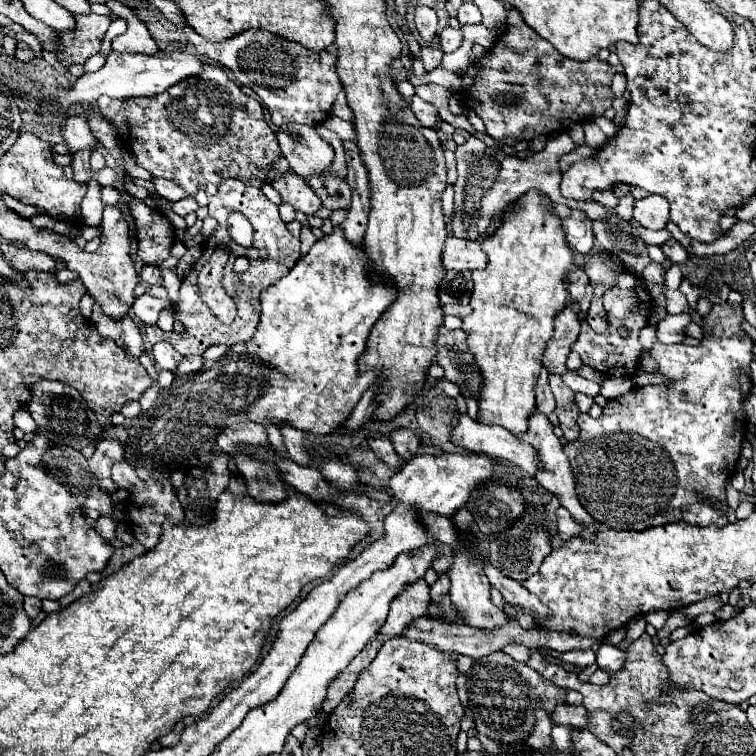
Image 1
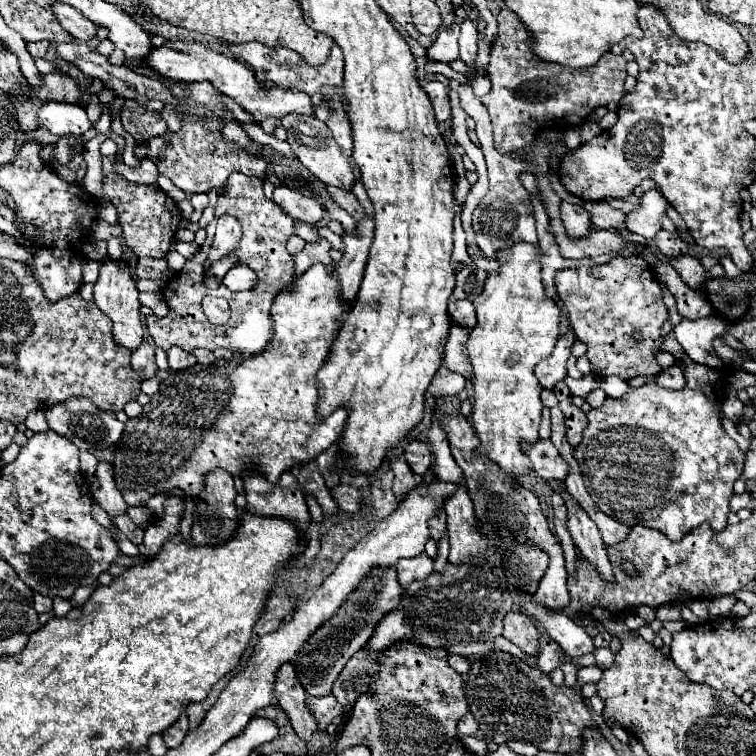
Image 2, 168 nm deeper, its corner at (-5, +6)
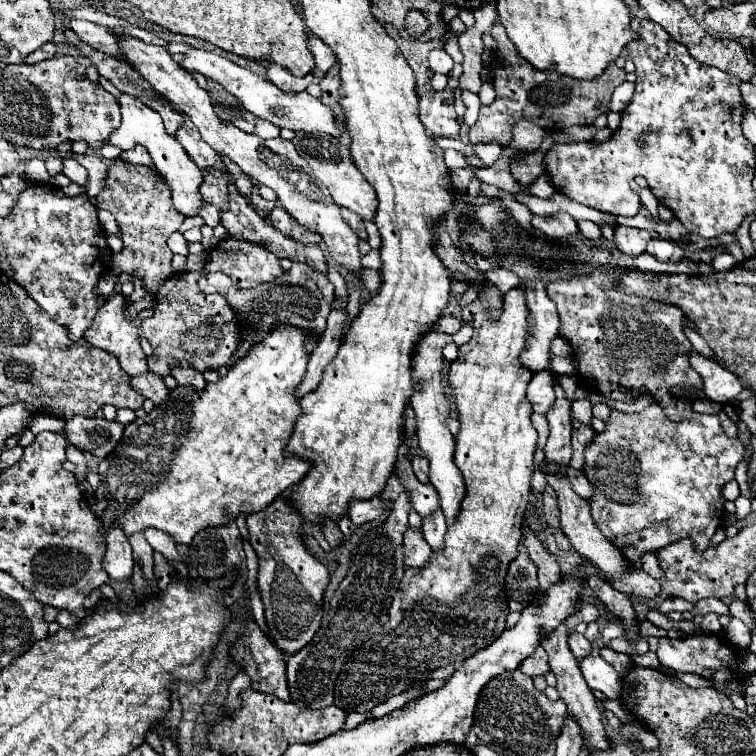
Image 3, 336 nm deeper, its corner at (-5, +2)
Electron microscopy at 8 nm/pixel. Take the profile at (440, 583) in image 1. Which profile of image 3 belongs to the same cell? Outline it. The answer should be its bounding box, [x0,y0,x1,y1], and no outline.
[422,509,446,553]

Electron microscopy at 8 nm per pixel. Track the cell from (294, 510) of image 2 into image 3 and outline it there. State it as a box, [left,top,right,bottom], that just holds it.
[248,499,330,653]

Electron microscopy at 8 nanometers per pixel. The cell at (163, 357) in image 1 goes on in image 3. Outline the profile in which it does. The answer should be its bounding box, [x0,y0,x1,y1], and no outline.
[172,367,206,389]

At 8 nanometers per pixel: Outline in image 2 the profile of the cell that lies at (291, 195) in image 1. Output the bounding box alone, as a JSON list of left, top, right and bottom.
[272,185,324,223]

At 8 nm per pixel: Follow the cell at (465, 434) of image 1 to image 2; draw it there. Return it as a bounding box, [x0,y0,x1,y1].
[522,439,568,479]

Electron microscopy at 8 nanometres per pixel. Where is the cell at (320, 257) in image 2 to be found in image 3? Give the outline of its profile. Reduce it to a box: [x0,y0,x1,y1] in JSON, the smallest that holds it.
[198,263,334,367]

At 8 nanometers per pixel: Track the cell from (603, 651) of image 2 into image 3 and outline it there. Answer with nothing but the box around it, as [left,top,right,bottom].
[580,655,622,699]

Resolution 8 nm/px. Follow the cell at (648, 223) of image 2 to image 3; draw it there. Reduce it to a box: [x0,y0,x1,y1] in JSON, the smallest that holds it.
[614,225,658,257]

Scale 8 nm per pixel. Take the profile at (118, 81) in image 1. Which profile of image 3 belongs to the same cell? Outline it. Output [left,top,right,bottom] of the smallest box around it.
[182,49,342,139]

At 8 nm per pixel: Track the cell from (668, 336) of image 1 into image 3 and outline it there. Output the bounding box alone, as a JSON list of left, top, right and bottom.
[690,351,742,405]

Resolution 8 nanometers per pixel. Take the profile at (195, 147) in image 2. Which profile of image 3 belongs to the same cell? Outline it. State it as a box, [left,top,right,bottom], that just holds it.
[200,171,228,209]

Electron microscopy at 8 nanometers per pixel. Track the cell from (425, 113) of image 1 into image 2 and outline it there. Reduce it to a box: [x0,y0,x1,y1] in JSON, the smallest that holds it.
[424,81,450,121]

